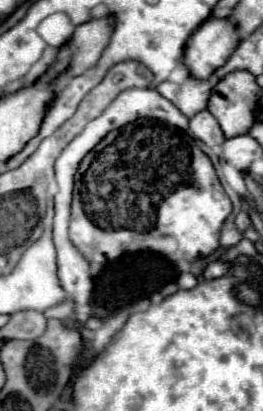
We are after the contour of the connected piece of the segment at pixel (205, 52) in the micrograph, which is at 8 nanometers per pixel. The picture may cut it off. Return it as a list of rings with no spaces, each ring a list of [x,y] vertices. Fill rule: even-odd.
[[[210,16],[186,42],[184,64],[190,74],[208,78],[238,48],[238,26],[230,18]]]

